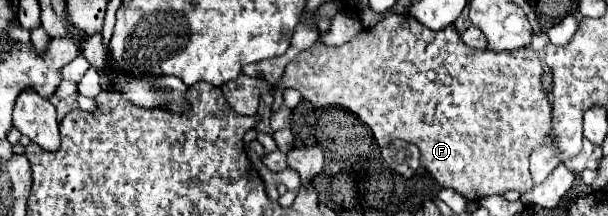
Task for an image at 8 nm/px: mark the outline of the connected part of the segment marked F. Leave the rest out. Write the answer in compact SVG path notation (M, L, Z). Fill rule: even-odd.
M383 16L381 22L361 30L343 46L329 48L317 42L303 50L287 64L283 78L275 86L241 74L239 80L223 84L221 90L231 108L247 116L255 116L261 94L273 94L277 86L297 88L303 98L317 108L331 104L343 106L373 130L379 146L385 146L395 138L413 142L421 152L421 166L443 188L453 188L467 200L479 200L489 194L505 194L507 190L517 190L521 194L531 190L529 154L547 140L547 130L551 128L551 106L541 76L543 64L533 48L511 52L471 50L463 44L455 26L427 30L427 26L421 26L413 16Z

